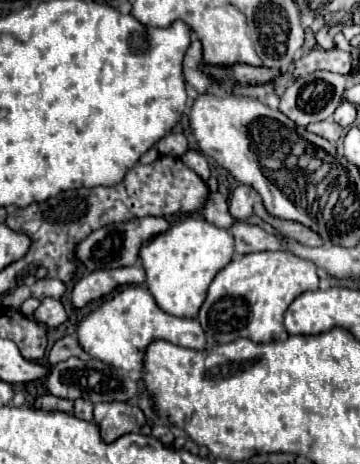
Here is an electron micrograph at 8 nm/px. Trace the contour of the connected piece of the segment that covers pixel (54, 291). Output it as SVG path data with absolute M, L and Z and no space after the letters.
M38 279L32 287L28 287L28 295L36 299L44 299L44 297L60 299L64 293L66 293L66 285L60 279Z

